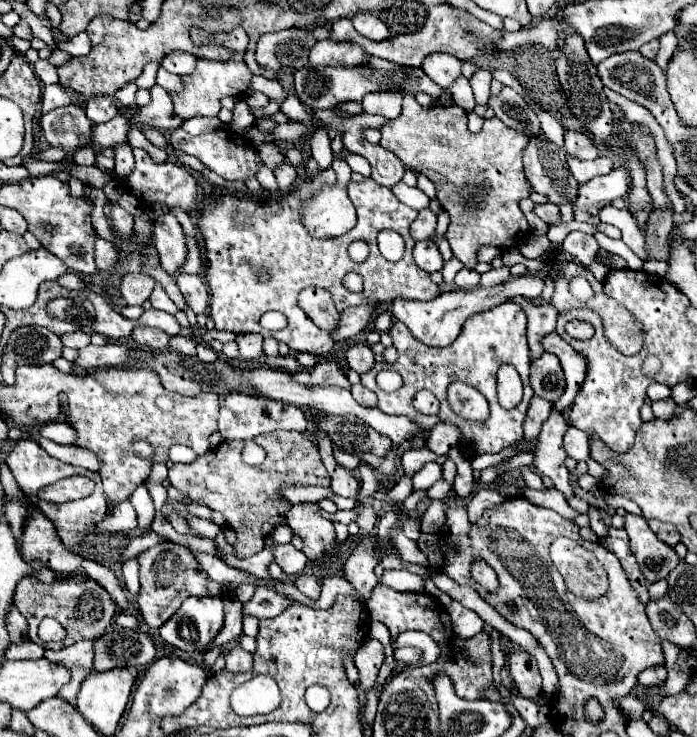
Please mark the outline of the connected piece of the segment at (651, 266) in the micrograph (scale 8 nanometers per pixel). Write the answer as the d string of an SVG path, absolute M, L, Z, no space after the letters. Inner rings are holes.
M649 260L644 262L642 269L646 273L664 277L668 269L668 264L666 263L666 261Z

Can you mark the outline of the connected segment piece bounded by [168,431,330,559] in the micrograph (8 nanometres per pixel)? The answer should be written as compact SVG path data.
M272 431L258 435L254 439L266 451L266 461L258 467L246 465L240 457L244 443L240 441L222 441L216 449L210 449L206 455L196 457L190 465L172 465L168 469L170 485L202 485L208 487L208 497L212 497L212 509L220 511L228 527L236 531L234 551L240 559L254 555L264 549L266 535L272 533L276 525L286 521L290 503L278 493L282 483L288 485L320 485L330 487L330 475L320 459L318 447L298 431Z

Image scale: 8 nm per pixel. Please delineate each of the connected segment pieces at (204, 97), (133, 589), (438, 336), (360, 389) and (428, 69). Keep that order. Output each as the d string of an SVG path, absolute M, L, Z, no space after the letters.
M236 27L232 33L226 33L226 35L206 35L206 33L198 31L198 29L192 29L190 37L192 37L192 41L196 45L218 43L218 45L230 49L232 57L226 59L226 61L198 59L198 67L194 69L194 73L182 77L184 89L180 93L170 93L170 99L174 103L176 115L180 115L182 119L190 119L190 117L196 117L196 115L216 117L218 111L220 111L222 97L240 97L240 95L244 95L248 91L248 85L250 85L250 79L252 79L252 73L244 65L244 51L248 47L248 35L246 35L246 31L242 27Z
M136 557L134 559L128 559L124 563L122 571L124 571L124 585L126 585L128 593L130 595L138 595L140 585L138 585L138 561L136 561Z
M548 273L548 275L522 275L522 277L510 277L506 283L500 283L496 287L474 287L474 289L458 289L458 291L448 291L448 293L442 293L438 295L434 301L410 301L410 299L394 299L392 301L392 315L402 321L410 333L426 343L426 345L432 345L432 347L448 347L458 335L460 335L460 329L464 325L464 321L478 313L478 311L486 311L494 305L500 305L508 299L514 299L514 297L524 297L528 301L532 299L538 299L542 289L544 289L544 283L546 279L554 279L556 275Z
M362 383L352 385L350 391L352 391L354 399L356 399L360 405L364 405L364 407L376 407L376 393L370 391L370 389L366 389Z
M428 55L428 59L422 63L424 73L444 89L448 89L460 77L460 67L462 61L452 55Z

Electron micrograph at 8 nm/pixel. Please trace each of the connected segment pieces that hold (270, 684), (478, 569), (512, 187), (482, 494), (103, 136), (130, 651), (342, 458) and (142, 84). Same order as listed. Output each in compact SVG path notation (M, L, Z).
M254 675L232 691L232 709L242 717L270 713L280 705L280 691L270 675Z
M476 561L471 566L471 575L474 577L474 581L478 582L484 589L488 591L496 591L499 583L496 579L496 573L492 573L492 569L480 561Z
M406 95L402 115L380 129L380 145L436 185L438 201L442 209L450 213L446 237L454 257L460 259L464 267L474 267L476 253L482 245L510 249L530 235L518 201L534 189L524 175L520 157L528 137L504 125L498 117L484 119L480 133L470 133L466 121L466 111L456 105L420 107L414 95Z
M478 487L478 491L472 495L472 499L468 501L468 519L470 523L476 523L480 519L480 515L484 513L484 509L494 507L496 503L502 503L506 497L502 497L494 487Z
M116 115L116 119L112 119L110 123L96 125L92 129L92 143L94 145L102 145L102 147L124 143L130 127L132 127L132 117Z
M114 625L94 641L94 671L110 671L116 667L144 667L156 659L156 647L148 635L134 629Z
M340 449L334 451L334 458L339 465L348 470L355 469L362 462L357 455L340 451Z
M148 63L148 67L144 67L144 73L136 79L138 89L150 89L156 85L156 71L158 71L158 63Z

